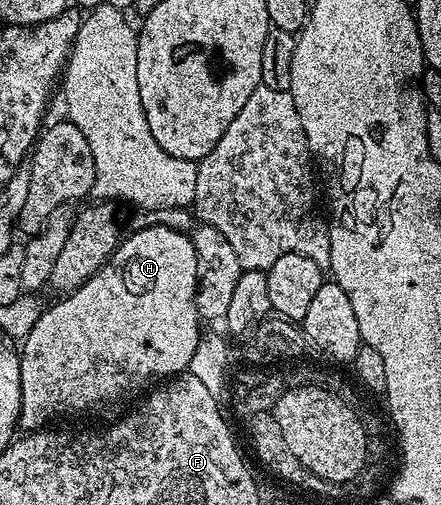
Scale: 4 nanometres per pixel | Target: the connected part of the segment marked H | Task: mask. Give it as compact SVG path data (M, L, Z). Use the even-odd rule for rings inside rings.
M148 226L145 230L136 230L132 235L125 237L113 252L108 263L100 269L86 284L76 287L75 290L65 293L61 302L56 302L52 307L41 309L38 320L19 347L20 355L20 421L19 425L25 431L31 432L49 425L51 418L59 414L84 414L95 406L104 406L107 402L116 402L123 394L139 388L143 382L151 378L156 380L168 380L173 376L179 376L188 369L191 357L194 356L194 348L198 346L198 340L202 333L202 319L196 310L196 280L198 278L198 260L194 252L194 244L187 233L180 230L171 230L168 226Z

